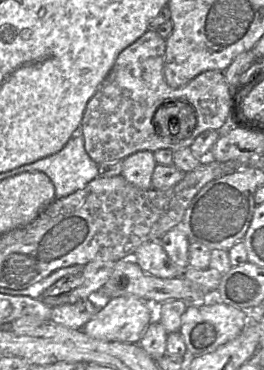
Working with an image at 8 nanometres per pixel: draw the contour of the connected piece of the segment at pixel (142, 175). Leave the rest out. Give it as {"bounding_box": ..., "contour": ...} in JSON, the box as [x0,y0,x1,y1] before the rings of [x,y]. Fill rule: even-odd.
{"bounding_box":[121,150,157,188],"contour":[[[148,150],[138,151],[123,159],[121,175],[138,188],[152,188],[152,175],[157,165],[154,153]]]}

